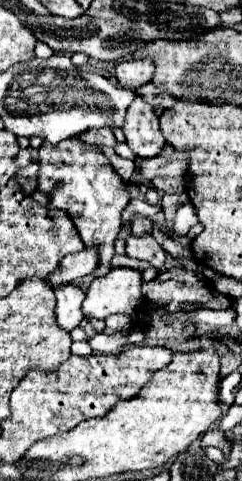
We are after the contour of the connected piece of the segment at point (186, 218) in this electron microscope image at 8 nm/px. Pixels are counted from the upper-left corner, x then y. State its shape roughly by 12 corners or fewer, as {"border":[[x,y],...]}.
{"border":[[180,206],[172,226],[174,236],[186,236],[198,224],[194,206]]}

